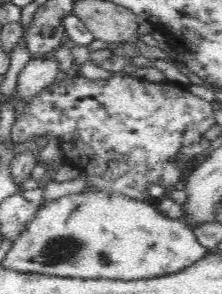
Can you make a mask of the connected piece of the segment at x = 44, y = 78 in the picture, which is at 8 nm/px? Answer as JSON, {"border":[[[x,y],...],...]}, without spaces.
{"border":[[[52,55],[42,58],[32,58],[31,61],[20,71],[16,96],[20,102],[32,102],[42,89],[48,88],[56,80],[60,72],[59,63]]]}

